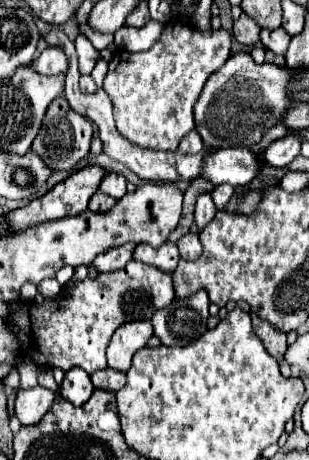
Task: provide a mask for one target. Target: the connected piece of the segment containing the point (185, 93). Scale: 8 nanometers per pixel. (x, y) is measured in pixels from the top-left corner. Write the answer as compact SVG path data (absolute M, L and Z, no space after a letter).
M167 22L163 26L163 32L159 40L143 52L125 52L117 50L111 64L109 72L105 76L105 92L113 104L113 116L117 130L131 140L133 144L141 148L153 148L153 150L175 150L181 142L181 138L195 128L193 120L193 106L203 90L203 84L207 78L221 68L231 50L231 36L227 30L213 30L213 32L201 32L185 22Z

